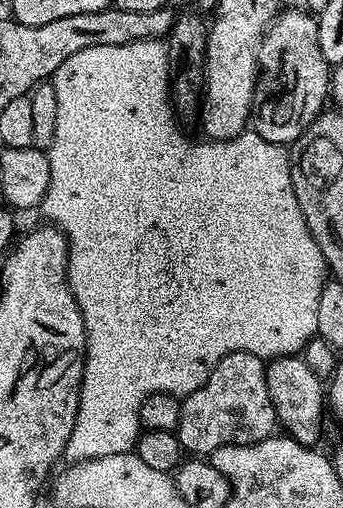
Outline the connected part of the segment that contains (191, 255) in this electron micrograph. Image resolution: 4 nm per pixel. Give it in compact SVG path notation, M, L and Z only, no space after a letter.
M136 40L123 46L91 46L87 50L79 50L79 54L71 54L58 66L55 73L57 80L57 125L53 128L53 145L47 148L49 157L49 169L51 178L49 179L49 192L42 198L39 205L39 212L46 216L48 223L52 227L65 233L69 241L69 288L73 291L77 304L81 307L81 313L85 319L85 373L81 376L81 406L77 412L77 425L71 434L68 443L65 444L64 455L72 458L74 461L94 460L103 458L111 454L123 454L136 449L137 437L141 435L141 407L143 402L151 394L156 392L170 392L172 396L184 398L189 396L199 386L207 382L213 367L219 363L224 356L230 356L232 352L250 352L262 358L276 358L280 356L296 356L304 349L310 339L317 336L317 323L319 322L320 298L327 283L327 265L311 230L303 216L303 210L295 196L295 186L293 185L293 166L291 156L282 145L275 142L267 142L256 131L246 130L234 140L222 140L220 142L204 142L205 144L192 144L183 133L177 129L177 120L173 117L175 113L174 105L171 103L171 72L169 76L169 60L171 64L171 52L168 47L164 48L161 40Z

